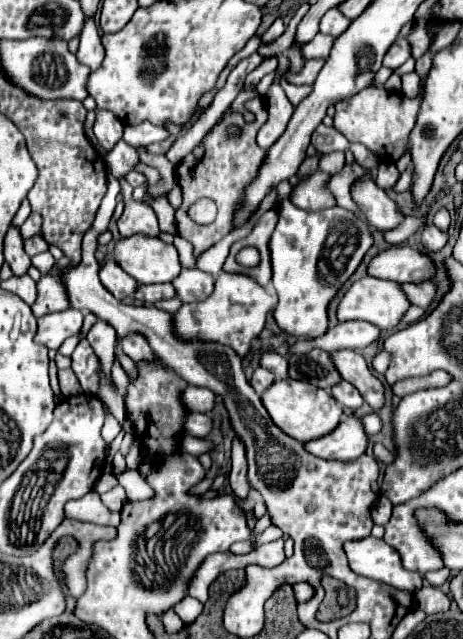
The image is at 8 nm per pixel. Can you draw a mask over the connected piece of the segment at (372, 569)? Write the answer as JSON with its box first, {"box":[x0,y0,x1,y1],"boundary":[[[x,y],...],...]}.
{"box":[345,537,423,593],"boundary":[[[365,537],[359,541],[349,541],[345,543],[345,555],[349,567],[357,575],[377,579],[409,593],[417,593],[423,587],[423,577],[419,573],[403,569],[399,553],[383,539]]]}

